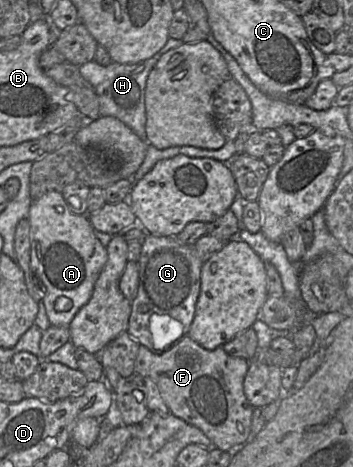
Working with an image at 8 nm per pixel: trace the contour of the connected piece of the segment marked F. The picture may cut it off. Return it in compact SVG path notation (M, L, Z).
M184 335L163 352L153 353L140 345L134 364L136 374L151 378L157 385L170 413L199 428L210 439L212 447L222 451L228 451L234 445L244 445L250 440L254 408L244 393L244 379L248 368L249 360L230 356L223 347L206 350L188 335Z

